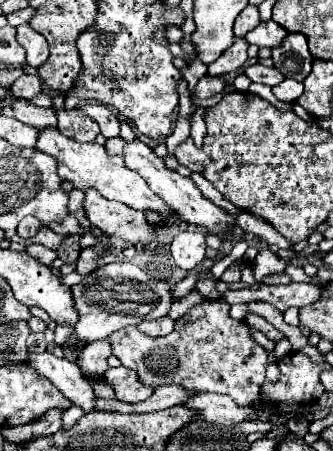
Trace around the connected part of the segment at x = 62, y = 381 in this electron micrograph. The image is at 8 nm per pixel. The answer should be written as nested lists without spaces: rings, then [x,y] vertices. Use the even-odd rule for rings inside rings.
[[[28,353],[28,367],[32,367],[38,375],[50,379],[56,389],[62,391],[66,399],[70,399],[74,405],[82,407],[86,413],[94,409],[94,391],[88,379],[82,375],[76,363],[68,359],[58,359],[52,353]]]

